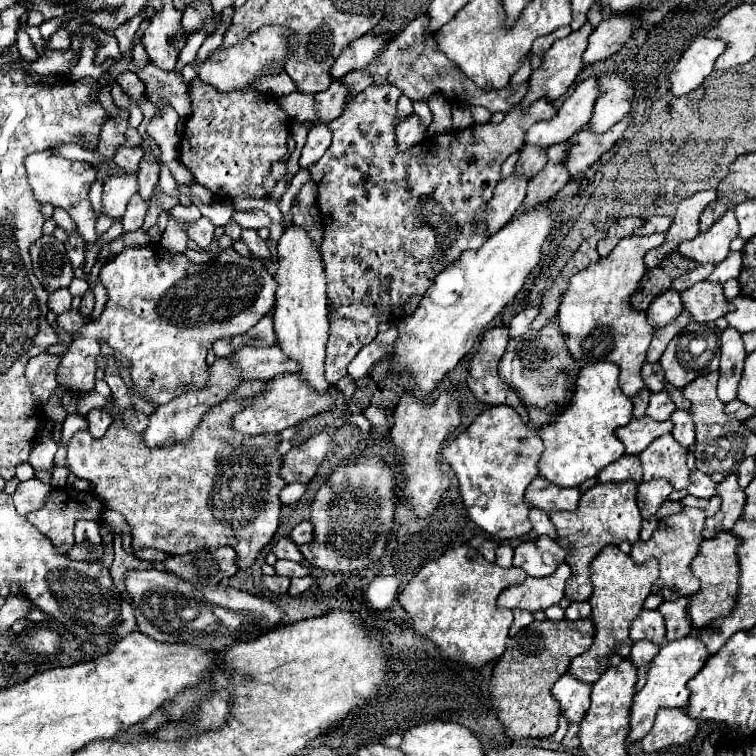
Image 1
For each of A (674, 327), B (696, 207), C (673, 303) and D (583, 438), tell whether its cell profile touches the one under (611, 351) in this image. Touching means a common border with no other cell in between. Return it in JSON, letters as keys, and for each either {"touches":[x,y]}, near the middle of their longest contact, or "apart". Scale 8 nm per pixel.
{"A":{"touches":[649,344]},"B":{"touches":[650,249]},"C":{"touches":[648,321]},"D":{"touches":[618,374]}}

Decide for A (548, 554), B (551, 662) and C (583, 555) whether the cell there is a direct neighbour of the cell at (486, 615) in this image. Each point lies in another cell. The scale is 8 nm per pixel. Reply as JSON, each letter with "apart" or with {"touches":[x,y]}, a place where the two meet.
{"A":{"touches":[521,569]},"B":{"touches":[500,655]},"C":"apart"}

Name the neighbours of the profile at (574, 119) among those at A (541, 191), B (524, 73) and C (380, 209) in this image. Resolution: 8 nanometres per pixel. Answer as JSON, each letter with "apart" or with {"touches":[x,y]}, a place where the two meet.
{"A":{"touches":[557,144]},"B":"apart","C":{"touches":[535,124]}}

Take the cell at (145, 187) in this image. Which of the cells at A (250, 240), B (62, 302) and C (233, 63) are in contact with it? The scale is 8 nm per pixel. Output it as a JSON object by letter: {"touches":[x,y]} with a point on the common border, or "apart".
{"A":"apart","B":"apart","C":"apart"}

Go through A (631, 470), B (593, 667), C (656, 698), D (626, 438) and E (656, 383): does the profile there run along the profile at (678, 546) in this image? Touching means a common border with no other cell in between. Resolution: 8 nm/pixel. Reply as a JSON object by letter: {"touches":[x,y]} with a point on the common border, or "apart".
{"A":"apart","B":{"touches":[643,561]},"C":"apart","D":"apart","E":"apart"}

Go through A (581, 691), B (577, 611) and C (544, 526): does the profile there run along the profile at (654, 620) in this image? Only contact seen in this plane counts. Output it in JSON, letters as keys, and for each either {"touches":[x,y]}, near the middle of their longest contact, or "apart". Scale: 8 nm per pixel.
{"A":"apart","B":"apart","C":"apart"}

